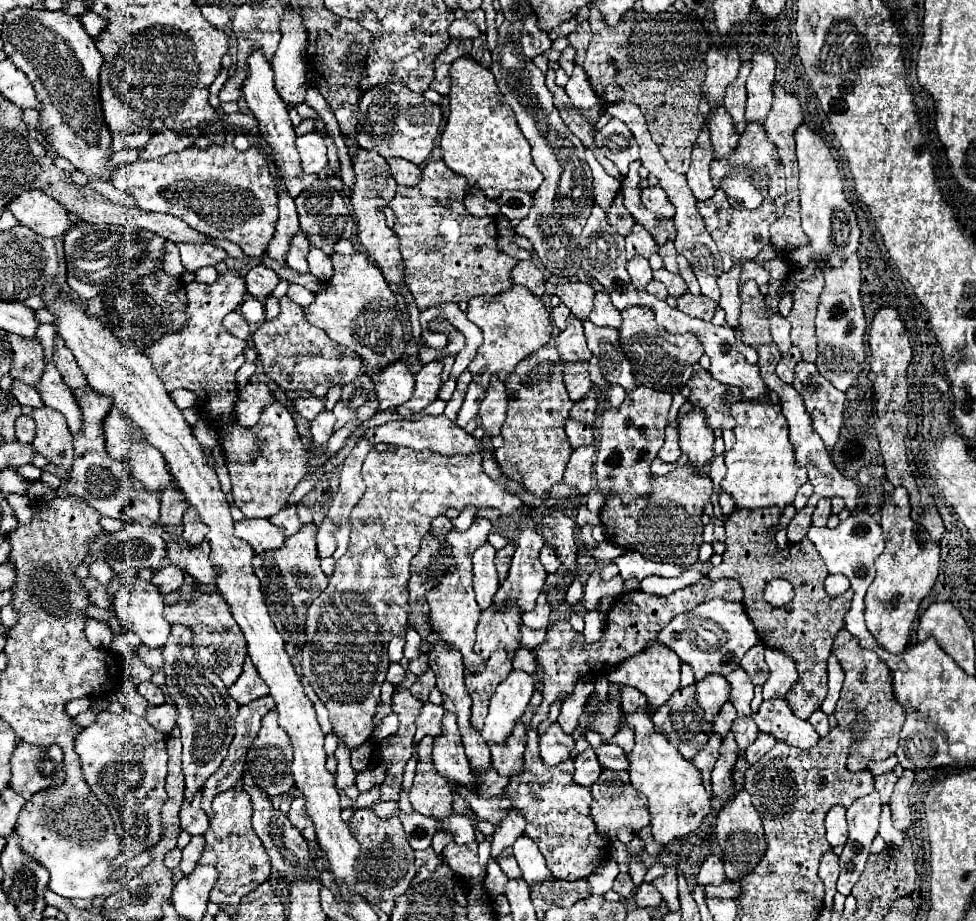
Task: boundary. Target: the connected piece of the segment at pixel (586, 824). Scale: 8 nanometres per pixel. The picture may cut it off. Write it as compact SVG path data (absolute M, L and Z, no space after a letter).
M529 728L527 736L529 740L525 748L525 770L511 778L507 796L513 798L513 806L517 810L523 810L527 820L525 836L529 836L539 846L539 852L547 860L553 876L561 880L587 878L607 856L607 842L597 832L589 814L591 790L573 782L574 758L561 762L555 768L549 768L539 756L537 730Z

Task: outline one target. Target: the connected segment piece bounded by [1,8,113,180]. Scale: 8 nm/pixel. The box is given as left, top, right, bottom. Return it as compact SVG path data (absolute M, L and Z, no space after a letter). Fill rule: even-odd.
M13 8L5 14L1 38L5 44L3 52L27 74L37 92L37 100L43 104L39 110L39 130L47 132L55 152L89 178L99 176L109 180L113 172L113 168L107 166L111 134L103 120L99 100L99 70L103 58L79 18L63 12Z

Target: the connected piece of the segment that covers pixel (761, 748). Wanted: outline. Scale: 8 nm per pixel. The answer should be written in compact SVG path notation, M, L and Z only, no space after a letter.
M759 732L759 736L757 736L757 740L747 748L747 752L745 752L745 758L747 758L747 762L749 764L753 764L753 762L757 762L763 754L767 754L771 748L773 748L773 744L775 744L775 736L771 736L771 734L765 734L765 732Z

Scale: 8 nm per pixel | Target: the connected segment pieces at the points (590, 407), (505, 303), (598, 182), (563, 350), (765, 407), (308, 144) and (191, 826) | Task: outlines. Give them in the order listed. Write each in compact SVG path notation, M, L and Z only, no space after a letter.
M591 390L583 400L575 402L573 408L571 408L571 420L579 420L579 422L587 422L587 424L593 424L595 420L595 410L597 410L597 396L595 392Z
M513 286L497 296L471 298L467 308L467 318L481 328L485 338L483 346L477 350L475 360L469 364L473 382L481 384L483 388L487 388L491 376L499 376L499 380L505 380L515 370L515 364L519 364L519 360L547 346L553 334L549 310L525 286Z
M586 148L585 156L591 172L593 172L593 196L595 196L595 202L601 204L603 208L611 208L613 204L613 198L617 194L617 186L615 186L615 180L607 174L603 174L601 170L601 164L597 162L592 151Z
M575 316L567 318L565 330L555 338L555 348L559 348L563 362L577 362L577 360L589 360L591 350L587 348L583 326Z
M737 402L731 406L731 414L737 420L735 444L725 452L727 474L721 480L721 490L727 492L737 508L757 510L777 506L781 512L795 500L795 492L807 482L807 472L795 466L793 446L787 436L787 420L781 414L779 404L763 402Z
M309 132L297 138L297 150L301 156L301 168L307 174L319 174L327 168L327 148L317 132Z
M197 792L193 796L193 800L189 804L183 804L181 812L179 812L179 818L181 818L181 830L189 832L191 836L201 836L205 834L207 826L209 826L209 818L207 814L201 810L199 806L199 800L201 800L201 794Z

